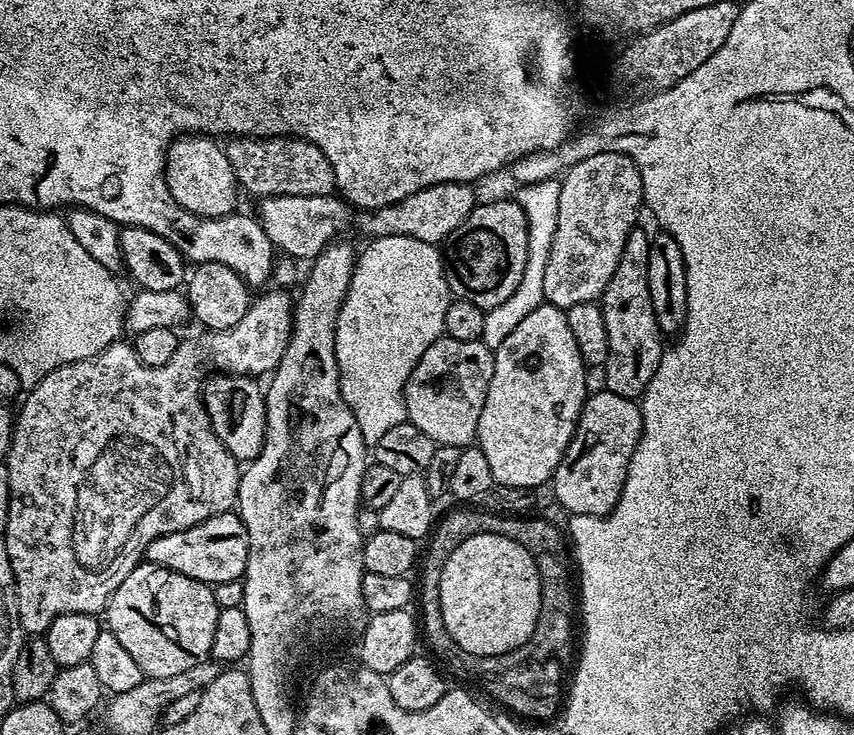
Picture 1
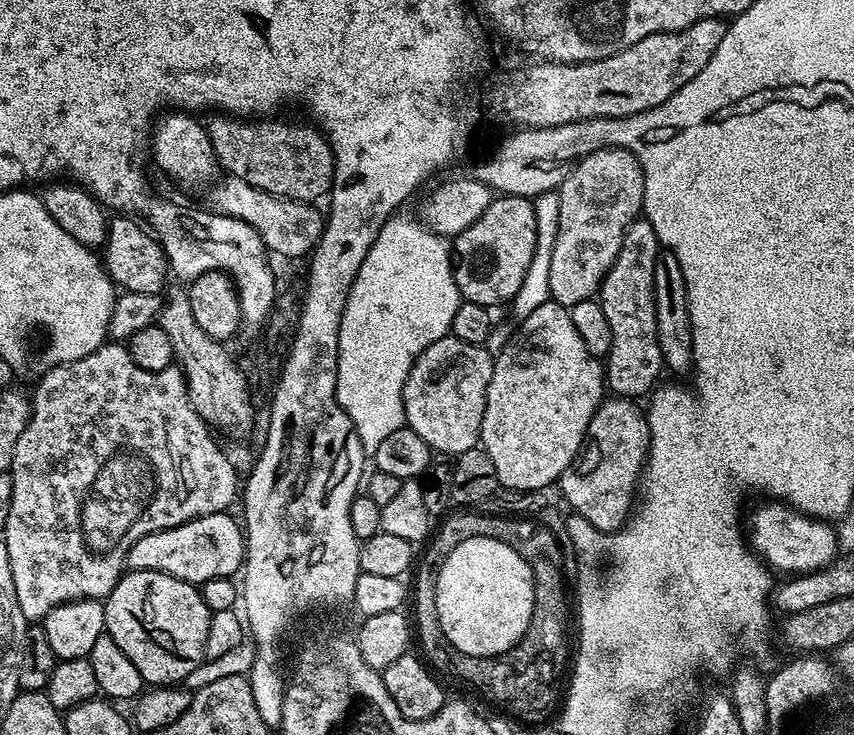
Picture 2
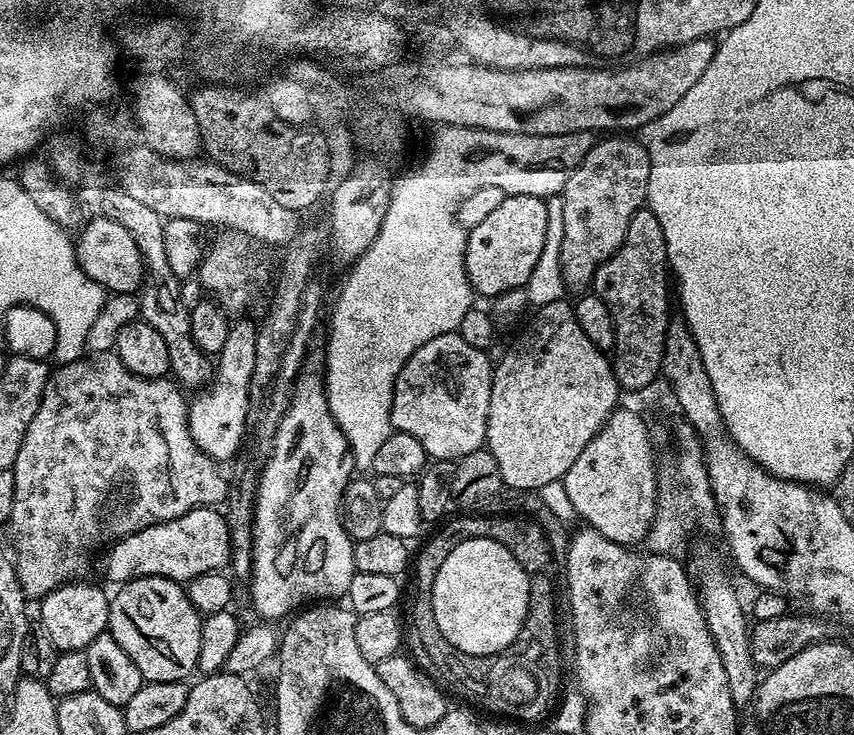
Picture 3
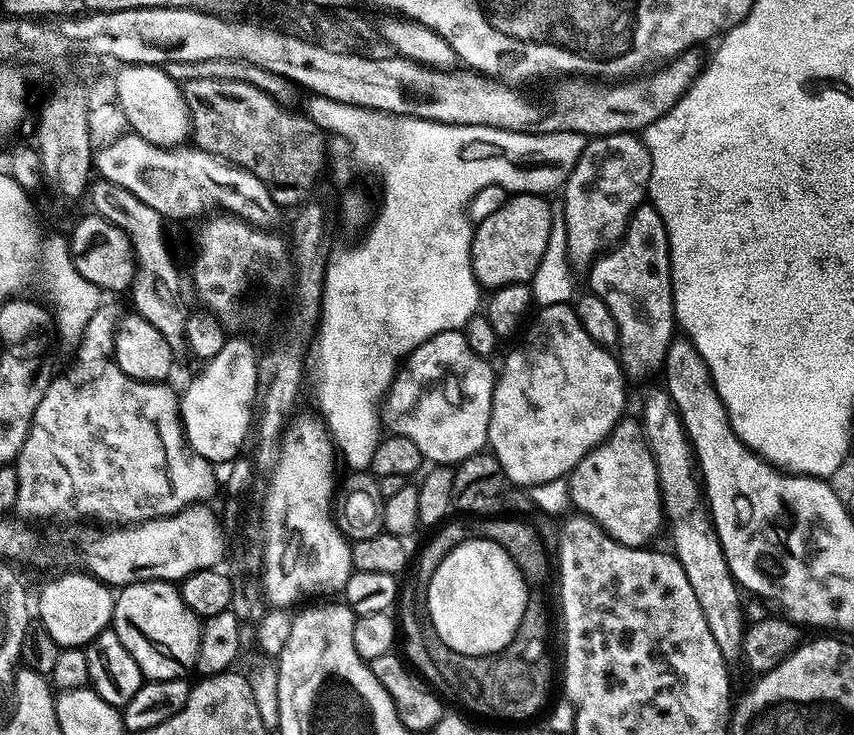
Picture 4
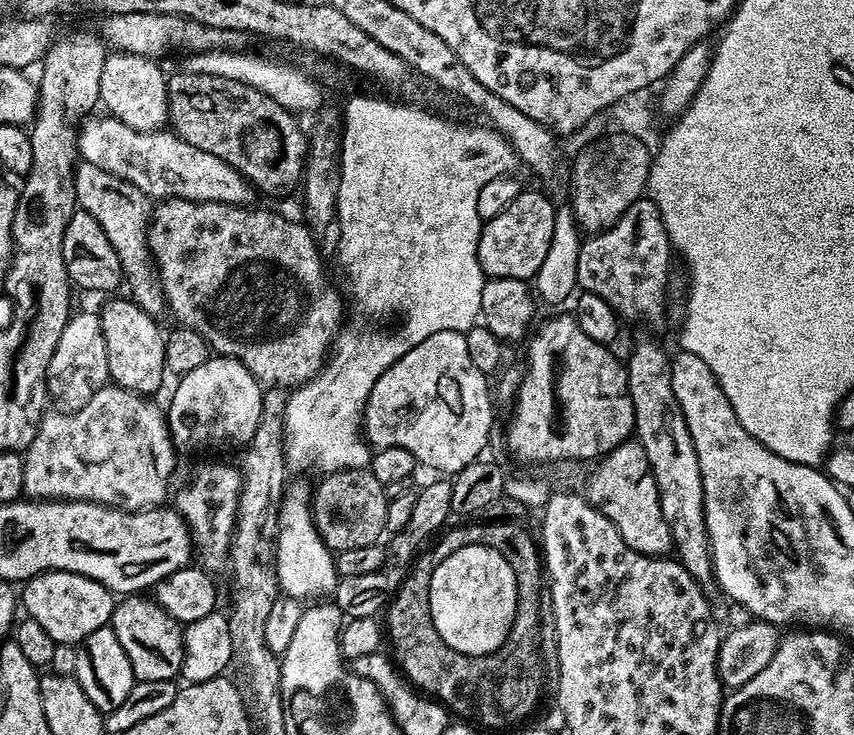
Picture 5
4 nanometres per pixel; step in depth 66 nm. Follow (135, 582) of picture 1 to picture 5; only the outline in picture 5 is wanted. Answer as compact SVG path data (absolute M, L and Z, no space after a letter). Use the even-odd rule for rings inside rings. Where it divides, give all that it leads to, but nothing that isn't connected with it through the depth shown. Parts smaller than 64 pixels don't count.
M128 594L112 609L110 627L118 634L126 658L134 670L137 681L176 680L184 657L184 628L155 599L144 594Z

